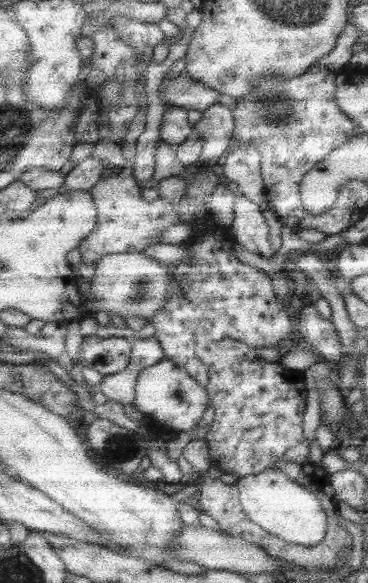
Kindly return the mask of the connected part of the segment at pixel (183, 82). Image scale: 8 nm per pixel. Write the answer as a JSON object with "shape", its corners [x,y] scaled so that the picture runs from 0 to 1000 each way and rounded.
{"shape":[[[508,120],[486,129],[451,123],[438,148],[438,165],[473,184],[500,184],[511,189],[565,189],[598,175],[601,158],[560,148],[552,141],[522,134]]]}

